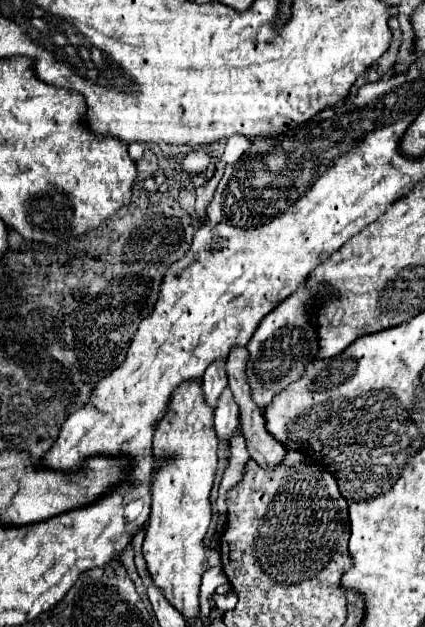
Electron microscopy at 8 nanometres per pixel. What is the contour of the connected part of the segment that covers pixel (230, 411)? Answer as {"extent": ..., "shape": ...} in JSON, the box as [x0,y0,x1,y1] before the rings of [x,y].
{"extent":[215,388,239,440],"shape":[[[225,388],[217,400],[217,408],[215,408],[215,432],[219,438],[229,440],[231,432],[235,432],[237,424],[237,416],[239,416],[239,408],[233,400],[233,394],[229,388]]]}

